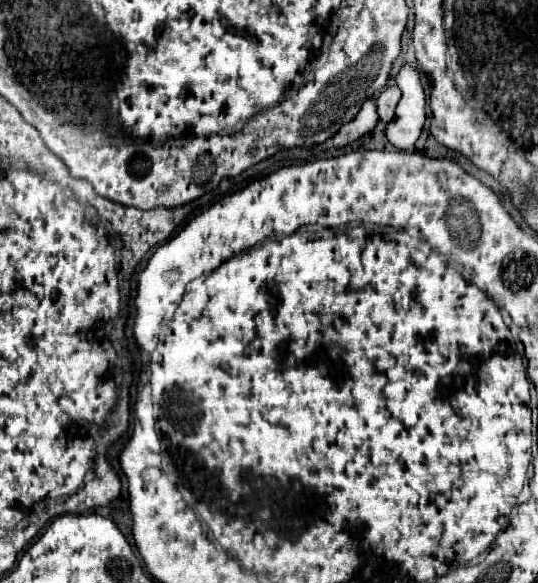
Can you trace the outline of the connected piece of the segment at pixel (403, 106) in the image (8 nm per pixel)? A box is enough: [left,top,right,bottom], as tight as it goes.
[386,64,426,150]

